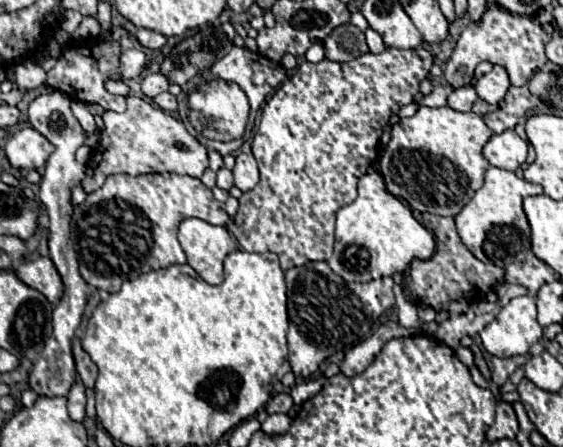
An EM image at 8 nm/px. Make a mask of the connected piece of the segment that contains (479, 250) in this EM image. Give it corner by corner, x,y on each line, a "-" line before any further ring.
489,166
485,172
485,184
475,192
469,204
455,216
457,232
463,244
481,260
493,262
495,266
509,266
513,262
523,262
531,254
531,232
521,208
523,196
541,194
543,188
517,178
515,172

